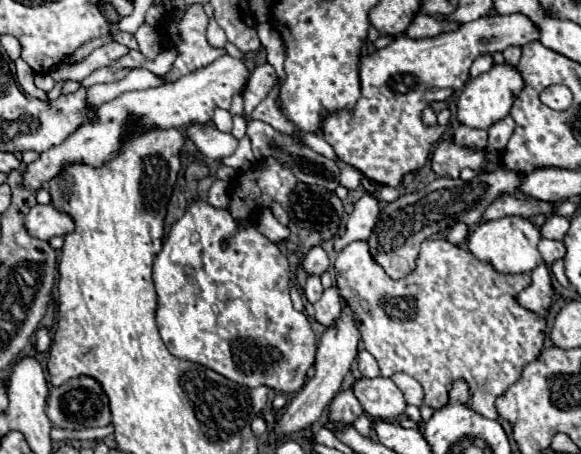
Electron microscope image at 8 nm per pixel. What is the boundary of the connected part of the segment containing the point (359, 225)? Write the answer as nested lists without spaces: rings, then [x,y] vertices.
[[[365,193],[355,203],[355,209],[353,209],[349,221],[347,221],[345,235],[335,241],[335,253],[339,253],[343,247],[347,247],[353,241],[369,239],[369,235],[371,235],[371,231],[377,223],[379,211],[381,211],[381,203],[377,201],[377,197],[373,197],[371,193]]]

